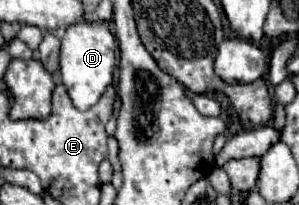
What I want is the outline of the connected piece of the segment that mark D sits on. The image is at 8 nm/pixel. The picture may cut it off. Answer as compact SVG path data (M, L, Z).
M105 21L93 23L75 23L71 25L63 39L61 39L61 53L59 53L59 73L61 83L65 85L73 105L77 109L89 109L99 101L103 91L113 83L115 71L115 37Z

